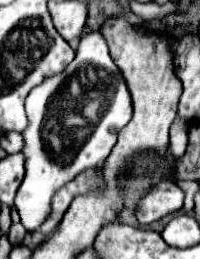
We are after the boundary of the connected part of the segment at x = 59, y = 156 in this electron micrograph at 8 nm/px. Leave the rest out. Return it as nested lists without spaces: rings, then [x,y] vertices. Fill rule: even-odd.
[[[98,31],[88,33],[80,39],[80,45],[76,49],[74,61],[68,65],[62,75],[46,79],[42,85],[34,87],[26,97],[26,115],[30,121],[30,127],[22,133],[26,139],[26,149],[22,151],[26,155],[26,177],[16,193],[16,209],[20,215],[20,223],[28,229],[40,227],[50,213],[50,201],[54,197],[54,191],[62,187],[62,183],[68,183],[74,179],[74,175],[82,173],[88,167],[102,167],[106,157],[110,155],[118,131],[132,119],[132,97],[126,87],[126,81],[112,61],[106,41]]]

